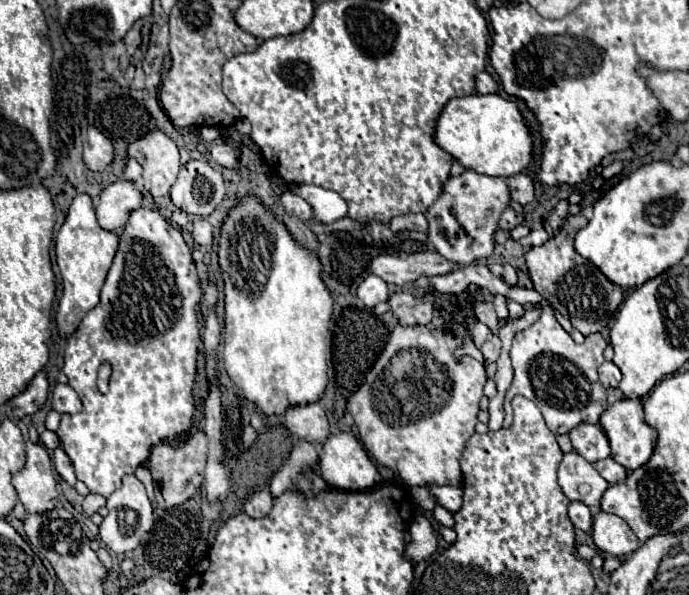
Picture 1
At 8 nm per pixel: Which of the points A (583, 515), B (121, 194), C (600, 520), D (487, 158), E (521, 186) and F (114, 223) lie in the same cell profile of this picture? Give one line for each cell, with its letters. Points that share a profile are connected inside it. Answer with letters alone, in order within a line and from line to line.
A
B F
C
D
E

